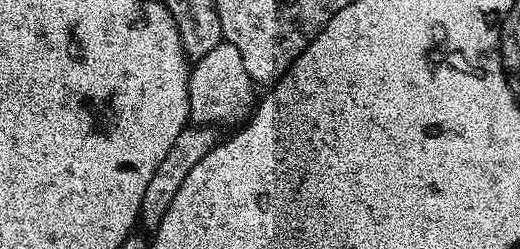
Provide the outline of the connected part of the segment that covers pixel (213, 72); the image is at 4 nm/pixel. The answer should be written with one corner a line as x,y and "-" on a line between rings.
223,40
208,52
208,56
197,59
190,72
188,98
190,100
190,122
200,126
237,127
249,119
256,106
256,83
248,76
244,60
237,48

